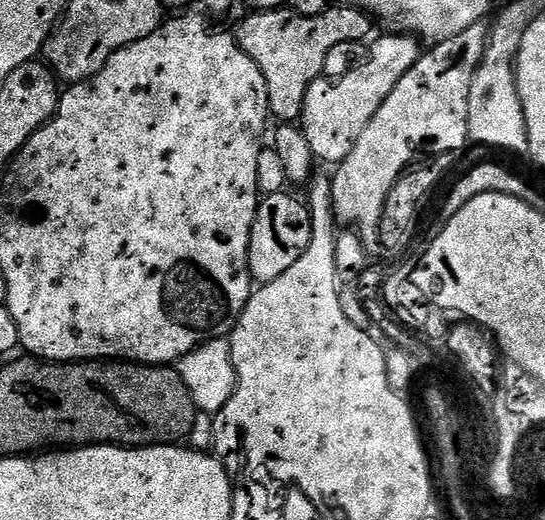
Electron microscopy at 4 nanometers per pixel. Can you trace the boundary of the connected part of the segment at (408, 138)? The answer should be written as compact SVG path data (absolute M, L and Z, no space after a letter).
M480 22L469 26L469 30L461 30L457 38L449 38L445 42L428 47L420 55L419 61L393 86L393 94L385 98L381 110L373 114L369 126L361 130L361 138L349 150L349 154L338 164L331 176L331 201L335 211L335 219L340 225L354 226L363 244L369 250L378 245L378 224L385 206L386 196L405 172L412 167L411 159L415 152L411 144L431 144L432 153L445 151L462 153L466 144L469 144L467 135L467 115L469 114L469 90L473 82L473 74L477 74L479 63L487 49L489 28L486 23Z

